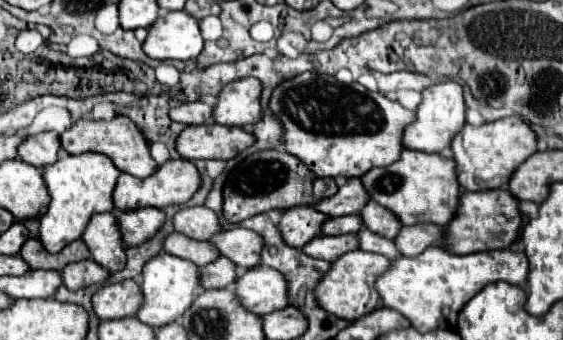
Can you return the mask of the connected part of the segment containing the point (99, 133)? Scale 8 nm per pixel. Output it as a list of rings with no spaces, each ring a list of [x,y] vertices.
[[[120,115],[112,121],[84,121],[84,119],[80,119],[78,123],[72,125],[72,129],[64,131],[60,135],[60,139],[62,139],[62,147],[70,155],[80,155],[80,153],[88,153],[88,151],[108,155],[122,173],[130,173],[138,179],[146,179],[158,169],[156,161],[150,155],[150,147],[148,147],[148,141],[144,139],[142,131],[124,115]]]

